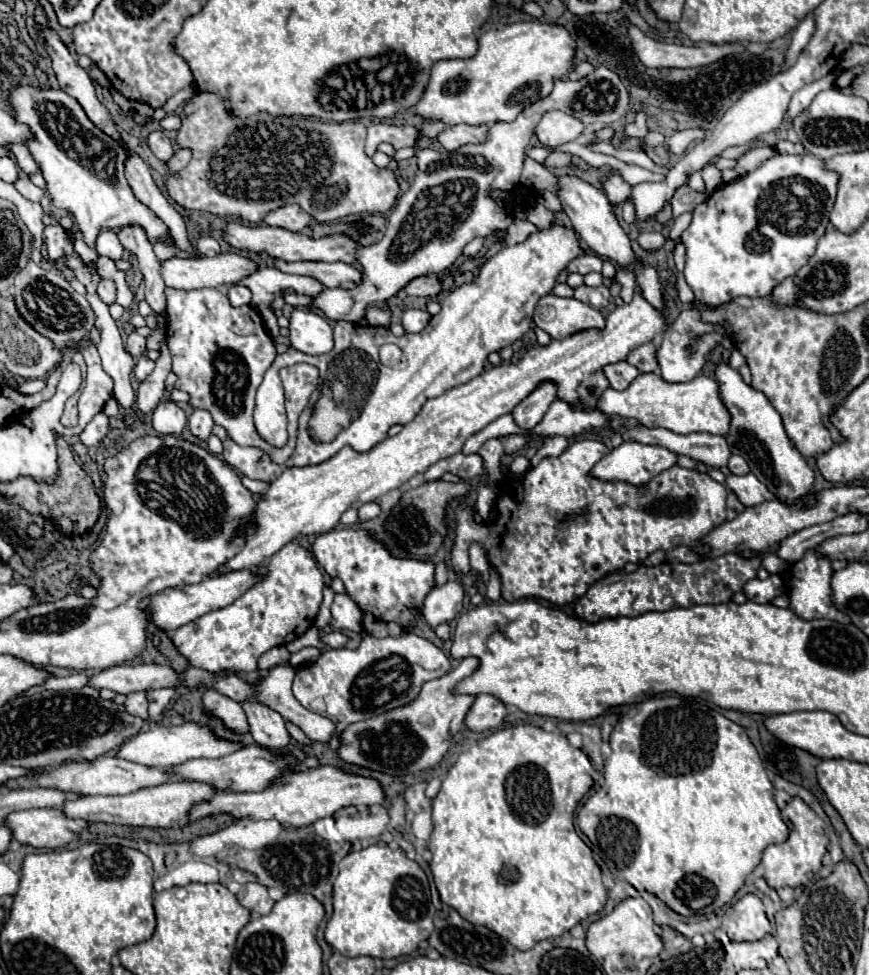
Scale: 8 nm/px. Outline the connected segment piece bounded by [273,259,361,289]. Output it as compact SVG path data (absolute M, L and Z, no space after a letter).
M273 259L273 265L283 273L315 277L329 289L333 289L333 287L353 289L361 281L361 273L353 265L347 265L347 263L323 263L323 261L287 263L281 259Z

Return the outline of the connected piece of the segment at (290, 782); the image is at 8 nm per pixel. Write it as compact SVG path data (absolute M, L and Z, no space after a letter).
M321 765L307 773L289 773L279 777L269 789L259 793L217 793L215 799L209 803L195 805L191 809L191 819L201 819L215 813L233 813L237 819L251 817L251 819L277 819L283 825L305 827L321 817L329 817L335 811L349 807L349 805L375 805L385 803L385 791L373 777L361 777L353 773L345 773L333 765Z

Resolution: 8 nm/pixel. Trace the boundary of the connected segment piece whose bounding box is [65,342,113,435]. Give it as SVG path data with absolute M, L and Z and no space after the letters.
M90 342L80 349L86 366L87 375L77 403L79 409L79 425L67 427L65 435L79 435L85 425L99 413L103 411L103 405L113 397L113 379L103 371L99 353L95 349L95 356L90 355Z

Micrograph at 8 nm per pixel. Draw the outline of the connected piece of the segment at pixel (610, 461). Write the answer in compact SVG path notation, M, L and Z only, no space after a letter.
M625 441L617 449L611 449L589 475L601 481L627 481L631 485L649 483L661 471L673 467L677 455L661 445L641 445Z

